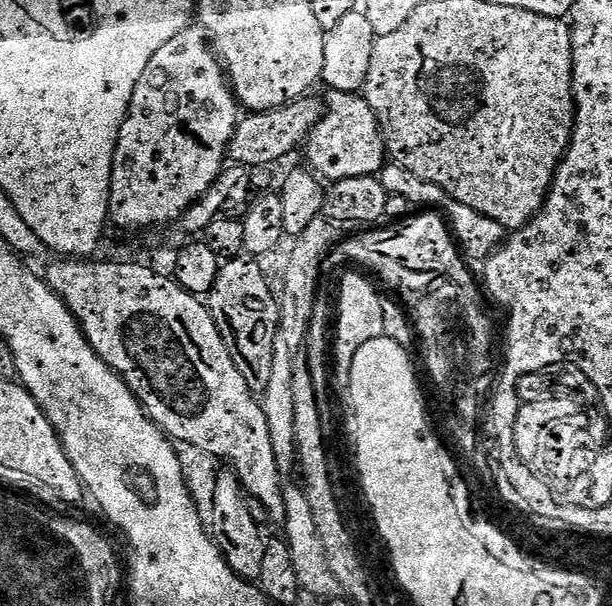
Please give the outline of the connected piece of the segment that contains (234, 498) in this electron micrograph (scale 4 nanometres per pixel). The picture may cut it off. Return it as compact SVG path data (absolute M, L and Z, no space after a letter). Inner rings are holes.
M220 470L216 474L214 486L214 510L206 514L206 531L212 538L216 549L224 555L230 570L237 573L244 580L256 582L259 578L259 570L262 565L262 556L265 537L260 537L261 525L251 521L247 506L249 501L246 493L240 487L240 480L231 470Z

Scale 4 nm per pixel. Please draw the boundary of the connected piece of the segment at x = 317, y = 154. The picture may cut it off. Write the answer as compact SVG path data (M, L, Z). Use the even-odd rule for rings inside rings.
M329 91L327 95L328 108L326 104L302 148L308 155L307 167L328 182L377 175L386 163L386 149L374 110L370 110L363 95L354 92Z

